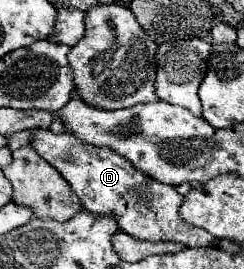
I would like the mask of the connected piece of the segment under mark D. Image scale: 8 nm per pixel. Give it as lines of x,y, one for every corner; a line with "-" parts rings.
37,129
33,133
31,147
59,173
63,173
87,211
99,215
117,215
121,231
143,241
179,241
187,247
211,247
219,243
207,231
191,227
179,217
183,195
179,195
175,187
163,185
143,175
115,151
105,147
89,147
87,143
75,139
71,133
55,135
49,129

